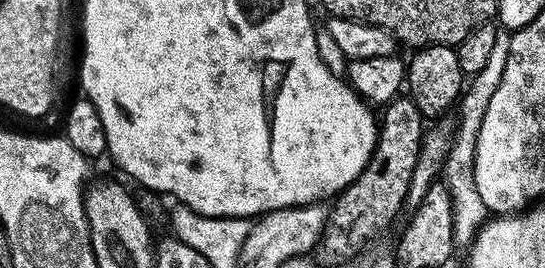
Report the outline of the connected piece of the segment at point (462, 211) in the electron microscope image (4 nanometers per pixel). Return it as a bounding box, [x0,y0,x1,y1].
[445,31,511,246]

